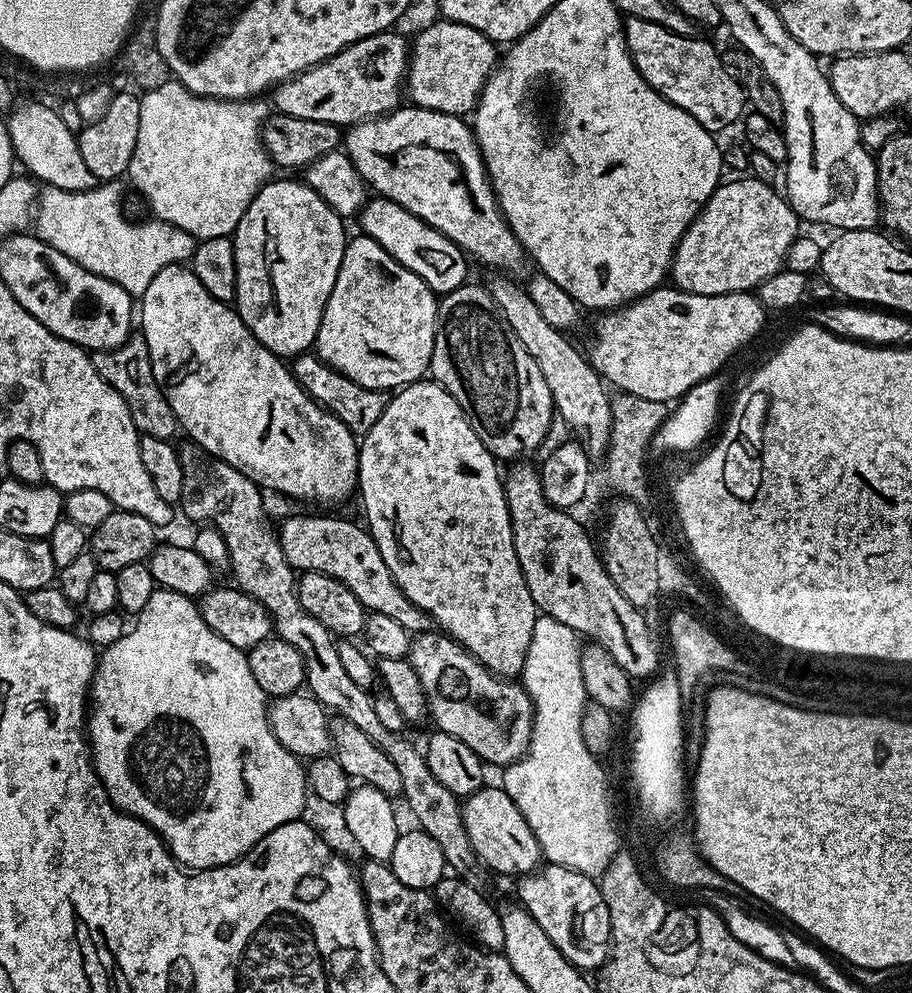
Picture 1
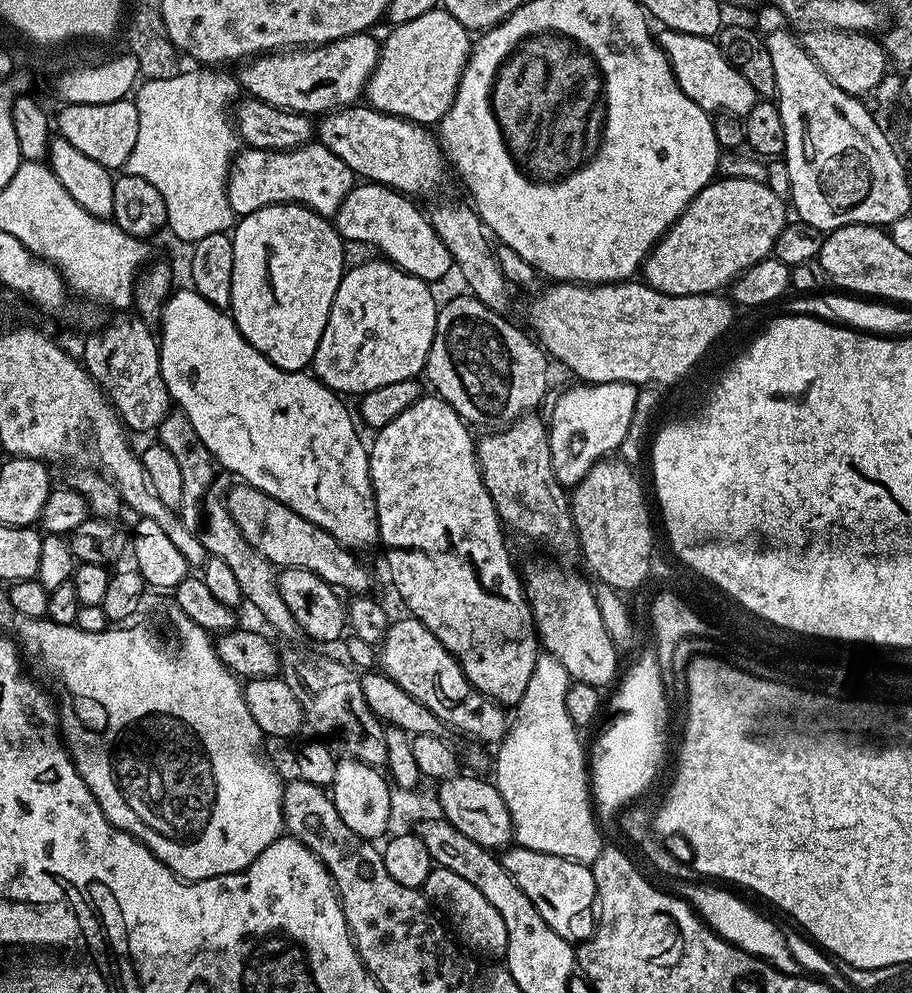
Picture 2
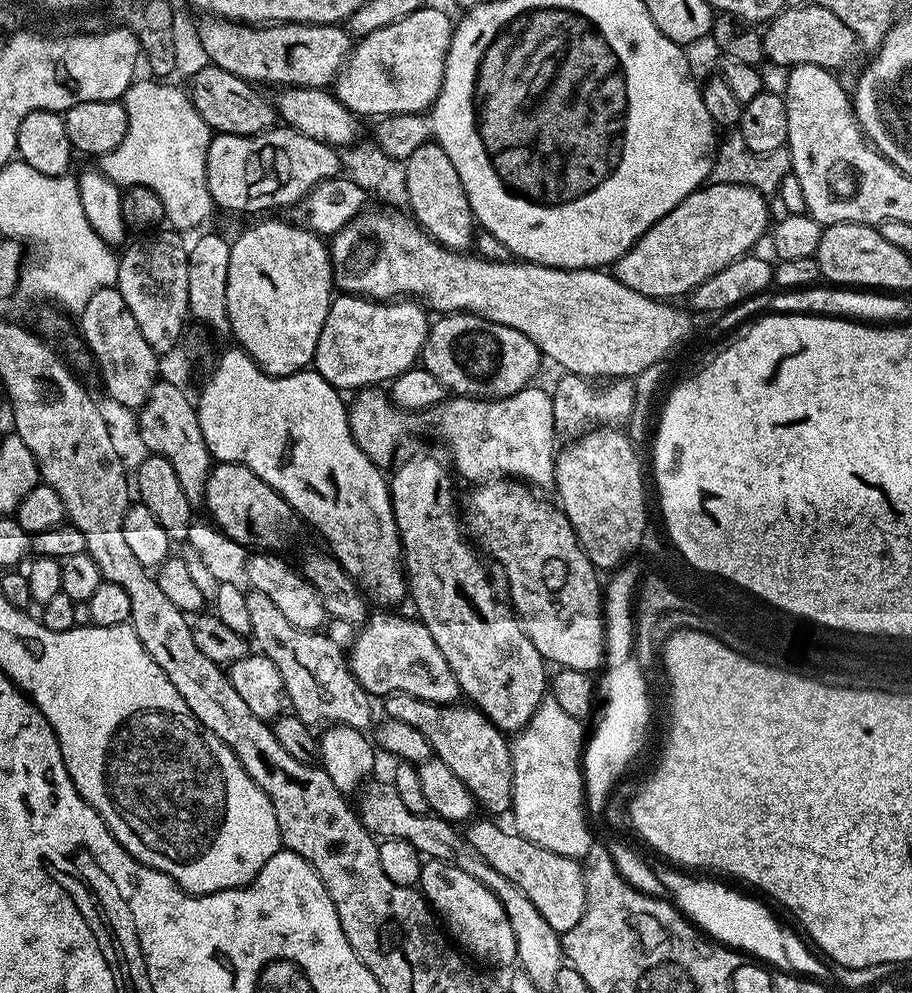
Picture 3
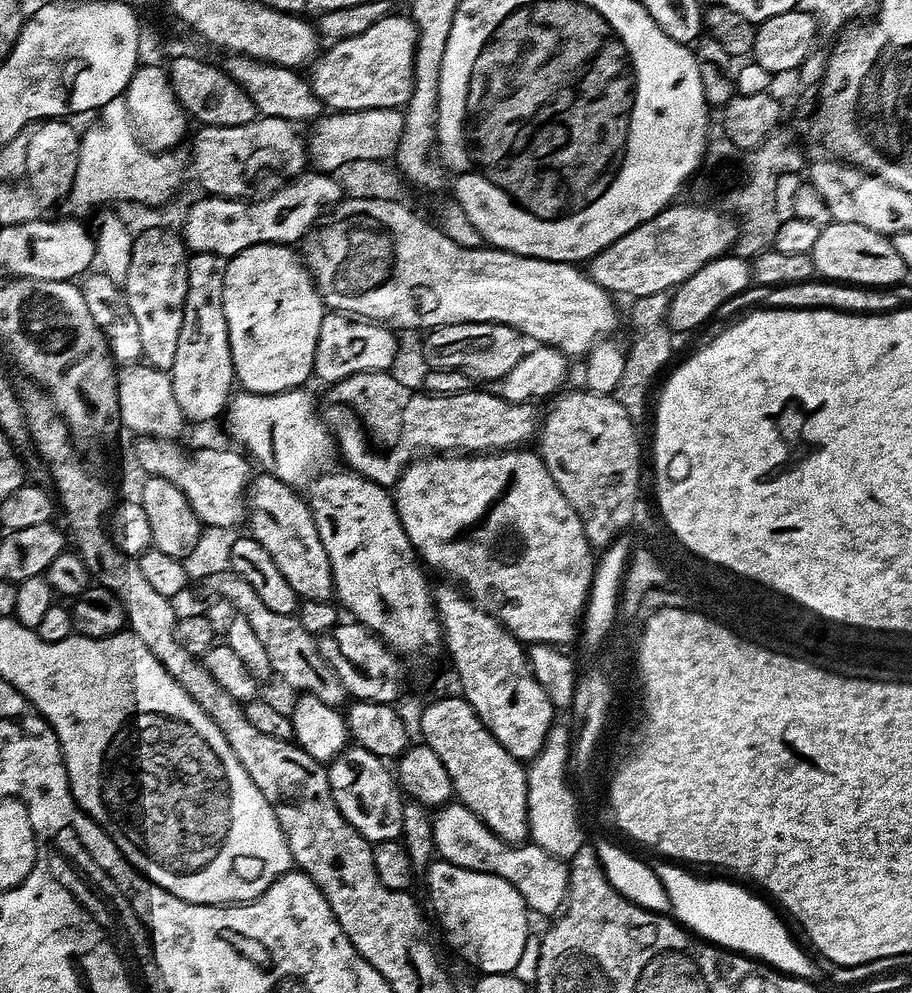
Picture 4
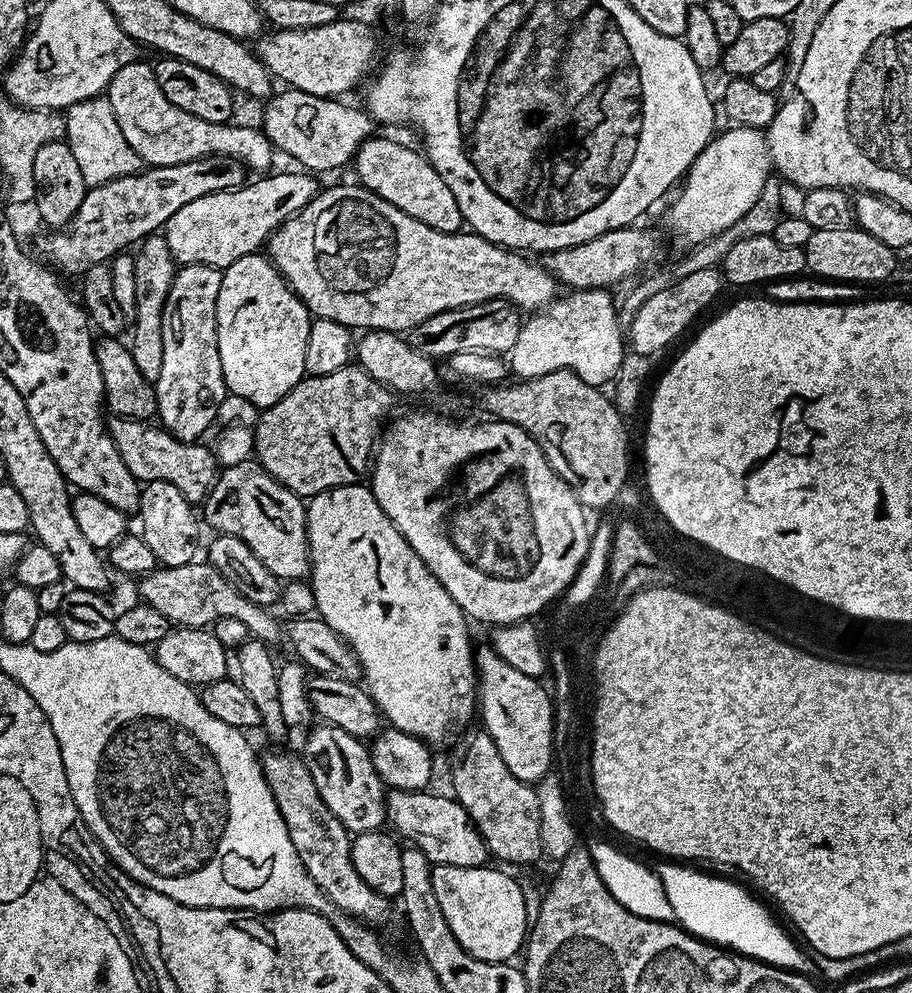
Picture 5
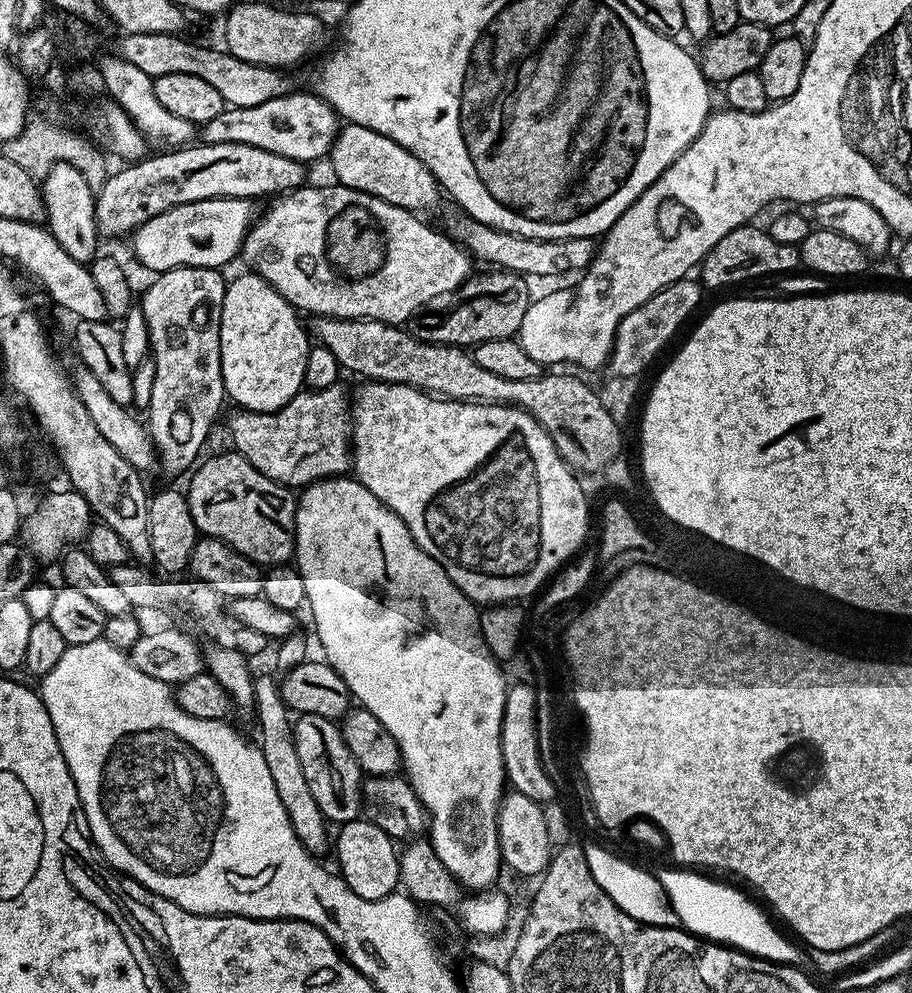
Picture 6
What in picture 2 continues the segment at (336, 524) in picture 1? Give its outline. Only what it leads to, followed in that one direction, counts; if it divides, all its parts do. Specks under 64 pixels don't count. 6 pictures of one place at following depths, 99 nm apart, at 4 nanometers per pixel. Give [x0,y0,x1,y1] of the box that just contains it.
[226,482,373,594]

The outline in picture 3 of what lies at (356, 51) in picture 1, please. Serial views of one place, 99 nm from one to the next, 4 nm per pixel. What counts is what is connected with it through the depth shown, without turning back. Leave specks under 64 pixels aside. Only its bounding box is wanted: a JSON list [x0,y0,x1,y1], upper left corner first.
[200,18,354,89]

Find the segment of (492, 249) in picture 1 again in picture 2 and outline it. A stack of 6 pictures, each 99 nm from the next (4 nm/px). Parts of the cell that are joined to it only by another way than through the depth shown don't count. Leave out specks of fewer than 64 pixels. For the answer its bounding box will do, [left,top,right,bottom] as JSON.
[318,106,446,194]

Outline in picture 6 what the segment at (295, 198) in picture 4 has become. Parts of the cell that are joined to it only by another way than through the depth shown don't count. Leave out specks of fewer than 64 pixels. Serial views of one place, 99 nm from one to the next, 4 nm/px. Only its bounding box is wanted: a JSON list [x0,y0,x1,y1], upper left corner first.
[131,200,254,274]

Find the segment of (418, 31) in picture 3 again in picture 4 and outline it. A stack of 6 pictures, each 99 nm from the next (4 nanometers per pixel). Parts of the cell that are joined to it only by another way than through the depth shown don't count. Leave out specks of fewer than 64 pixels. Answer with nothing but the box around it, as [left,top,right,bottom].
[310,15,416,113]

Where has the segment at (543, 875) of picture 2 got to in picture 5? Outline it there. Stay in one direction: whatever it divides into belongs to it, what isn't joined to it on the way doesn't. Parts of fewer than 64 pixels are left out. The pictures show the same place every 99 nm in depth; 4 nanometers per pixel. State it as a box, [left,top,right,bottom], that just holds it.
[385,789,490,868]

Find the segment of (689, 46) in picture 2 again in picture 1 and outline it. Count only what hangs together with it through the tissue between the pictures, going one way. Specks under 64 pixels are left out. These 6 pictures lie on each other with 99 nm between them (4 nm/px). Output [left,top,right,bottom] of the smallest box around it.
[624,18,746,134]

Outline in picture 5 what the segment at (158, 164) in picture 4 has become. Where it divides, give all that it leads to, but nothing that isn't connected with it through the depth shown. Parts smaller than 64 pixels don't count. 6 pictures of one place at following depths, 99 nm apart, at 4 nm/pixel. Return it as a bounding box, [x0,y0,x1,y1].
[64,96,144,187]

